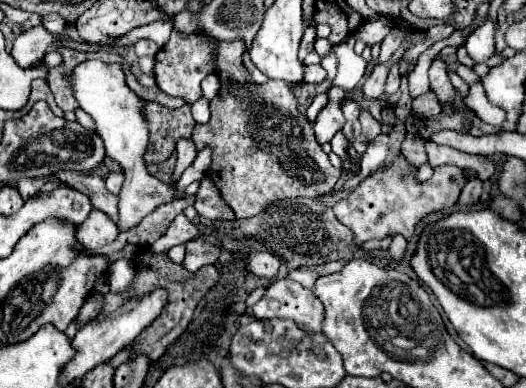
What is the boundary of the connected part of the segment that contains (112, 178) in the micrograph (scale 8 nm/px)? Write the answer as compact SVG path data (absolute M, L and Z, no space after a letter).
M110 173L108 179L106 179L106 189L108 189L112 195L118 195L122 183L124 183L124 175L122 175L122 173Z

